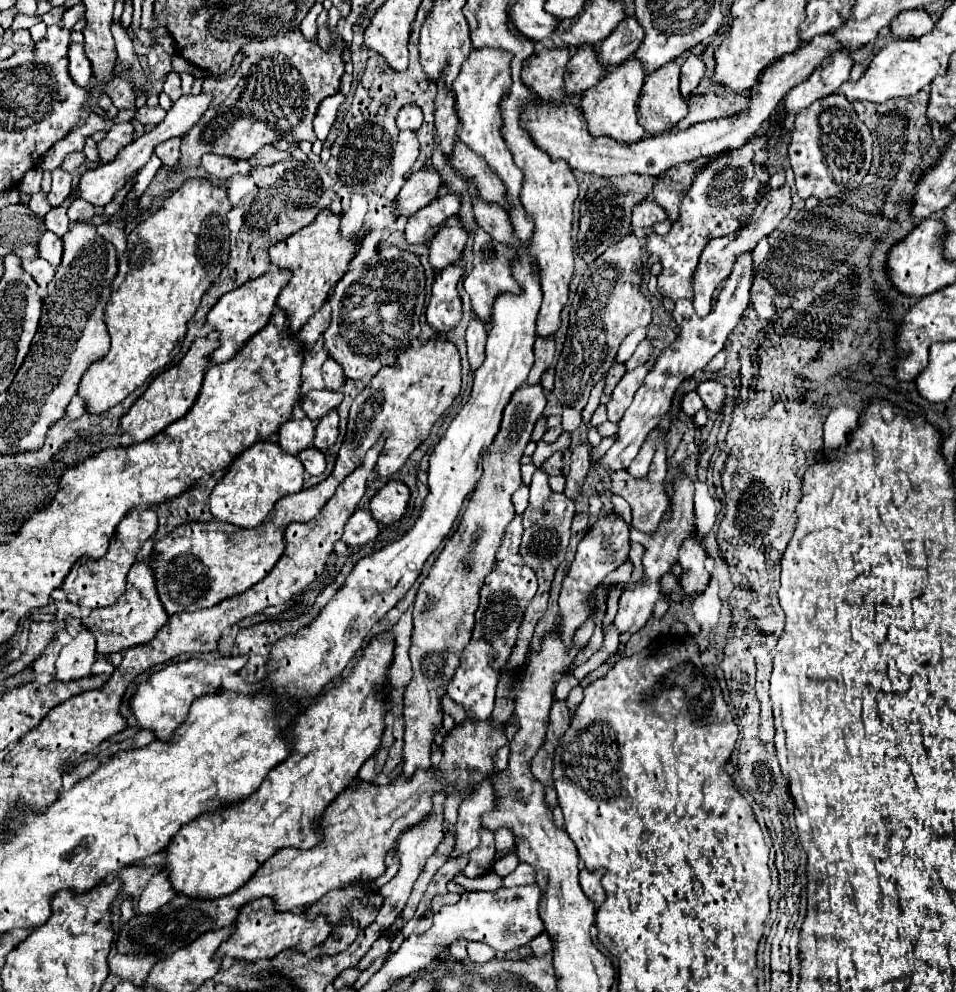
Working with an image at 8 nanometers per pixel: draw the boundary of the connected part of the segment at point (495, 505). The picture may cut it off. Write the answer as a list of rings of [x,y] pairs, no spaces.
[[[540,384],[520,386],[504,412],[500,432],[496,434],[490,450],[482,458],[484,474],[470,496],[468,508],[458,524],[454,536],[444,546],[434,562],[428,578],[420,584],[414,602],[414,632],[410,646],[412,680],[404,692],[404,776],[410,778],[416,768],[430,768],[430,746],[434,728],[442,726],[442,696],[450,682],[454,668],[458,668],[460,654],[470,642],[474,628],[474,612],[478,608],[480,588],[484,578],[496,564],[496,552],[502,546],[506,526],[514,520],[512,494],[520,488],[520,458],[530,440],[534,422],[542,416],[546,396]]]

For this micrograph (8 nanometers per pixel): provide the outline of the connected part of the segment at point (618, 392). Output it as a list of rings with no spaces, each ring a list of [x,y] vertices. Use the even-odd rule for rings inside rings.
[[[648,360],[640,368],[624,374],[624,378],[616,384],[616,388],[614,388],[612,396],[610,396],[610,402],[606,404],[608,406],[608,420],[612,420],[612,422],[622,420],[624,412],[632,404],[632,398],[634,398],[636,390],[642,386],[642,380],[644,380],[646,372],[652,368],[652,364],[654,364],[654,360]]]

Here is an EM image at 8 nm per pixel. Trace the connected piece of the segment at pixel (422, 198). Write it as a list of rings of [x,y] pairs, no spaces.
[[[418,170],[418,172],[410,174],[396,198],[394,216],[396,218],[410,218],[420,208],[430,204],[438,196],[440,188],[442,188],[442,180],[440,180],[438,172]]]

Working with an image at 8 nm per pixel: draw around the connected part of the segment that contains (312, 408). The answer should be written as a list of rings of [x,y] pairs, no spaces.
[[[312,390],[300,400],[300,408],[306,412],[310,420],[320,420],[330,410],[336,410],[342,402],[344,394],[340,390]]]

